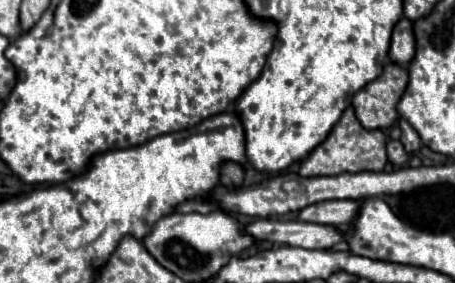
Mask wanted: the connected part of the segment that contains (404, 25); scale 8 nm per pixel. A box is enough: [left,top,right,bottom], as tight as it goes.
[389,18,415,66]

